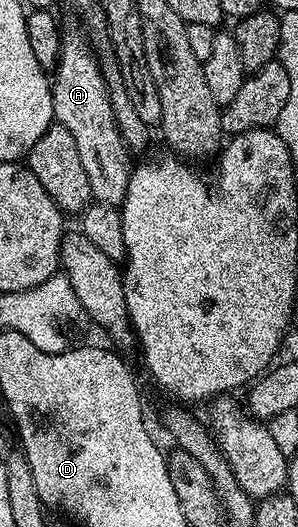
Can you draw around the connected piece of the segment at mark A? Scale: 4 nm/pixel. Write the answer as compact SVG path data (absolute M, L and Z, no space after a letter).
M64 33L64 42L56 68L50 77L52 86L52 116L55 124L66 127L74 135L78 156L90 179L90 191L97 201L119 206L126 195L134 168L133 154L118 131L114 111L110 107L108 84L100 70L97 54L80 33Z

